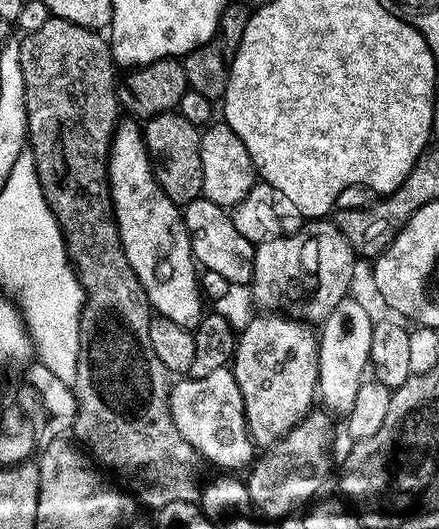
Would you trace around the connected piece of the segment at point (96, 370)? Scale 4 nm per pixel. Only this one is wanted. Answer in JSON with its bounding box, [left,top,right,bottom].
[20,18,202,510]

